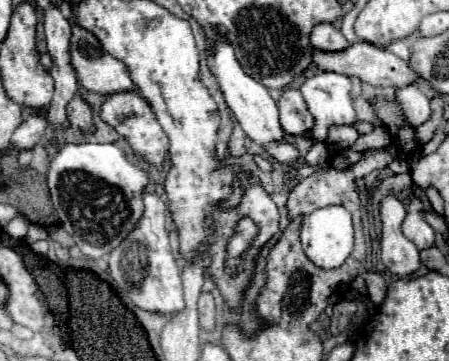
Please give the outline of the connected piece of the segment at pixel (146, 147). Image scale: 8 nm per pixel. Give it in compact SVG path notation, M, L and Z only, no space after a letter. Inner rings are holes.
M124 92L124 94L112 94L106 98L100 116L106 124L110 124L118 134L122 134L126 138L126 142L130 144L132 152L146 160L148 164L160 166L166 160L168 154L168 136L164 134L162 126L156 122L148 102L144 102L144 98L138 92Z

